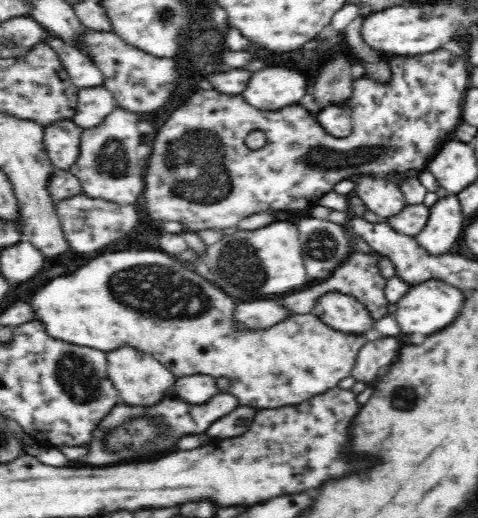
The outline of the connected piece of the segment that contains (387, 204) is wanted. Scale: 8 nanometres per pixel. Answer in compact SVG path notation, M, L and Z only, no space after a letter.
M358 176L354 194L362 198L362 202L381 220L392 218L406 206L406 198L399 186L376 176Z

